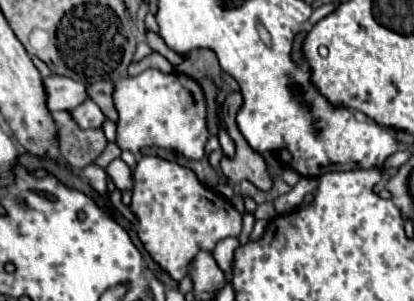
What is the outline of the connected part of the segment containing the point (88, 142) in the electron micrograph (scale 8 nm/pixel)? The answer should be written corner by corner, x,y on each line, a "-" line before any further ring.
51,112
57,128
59,156
75,170
83,170
105,150
107,138
101,128
81,130
67,112

